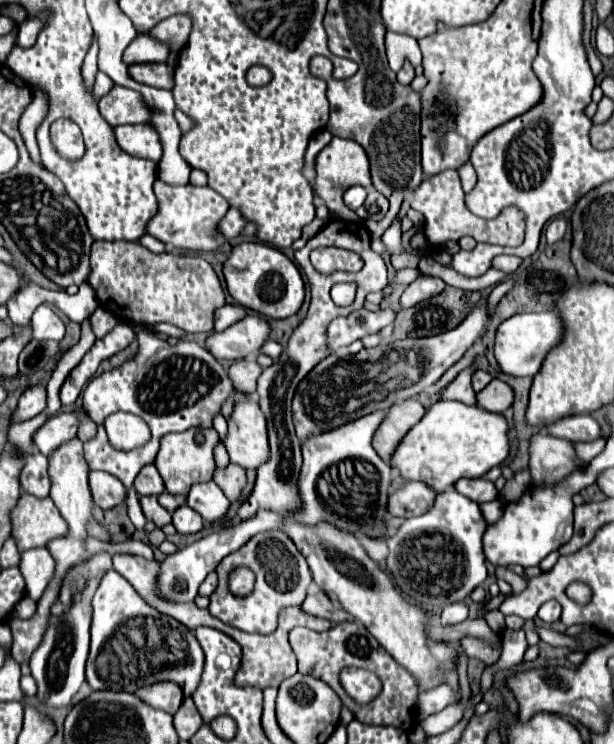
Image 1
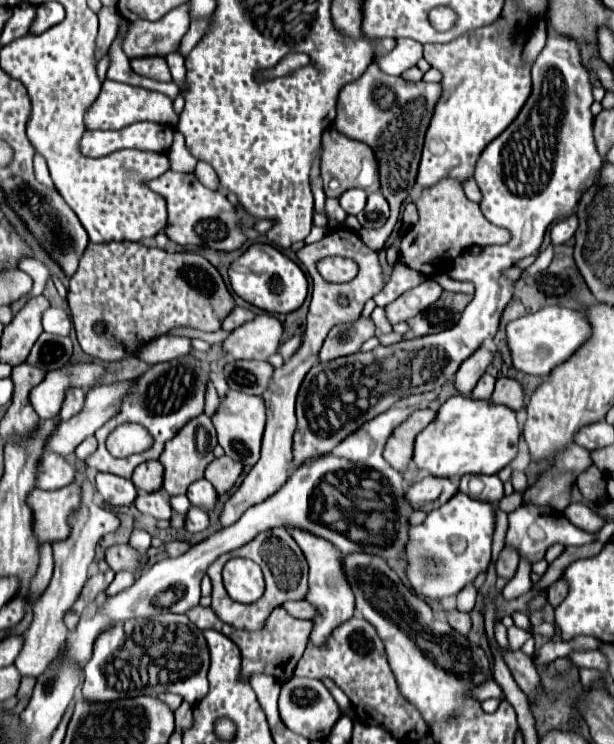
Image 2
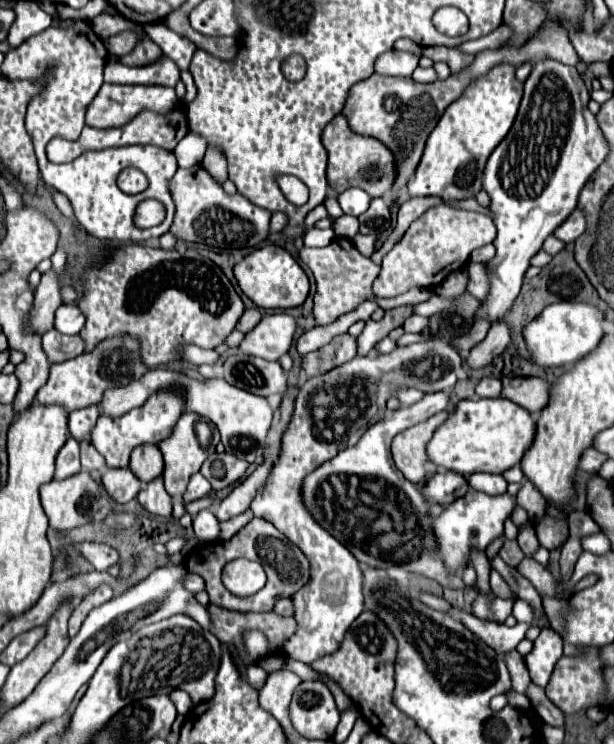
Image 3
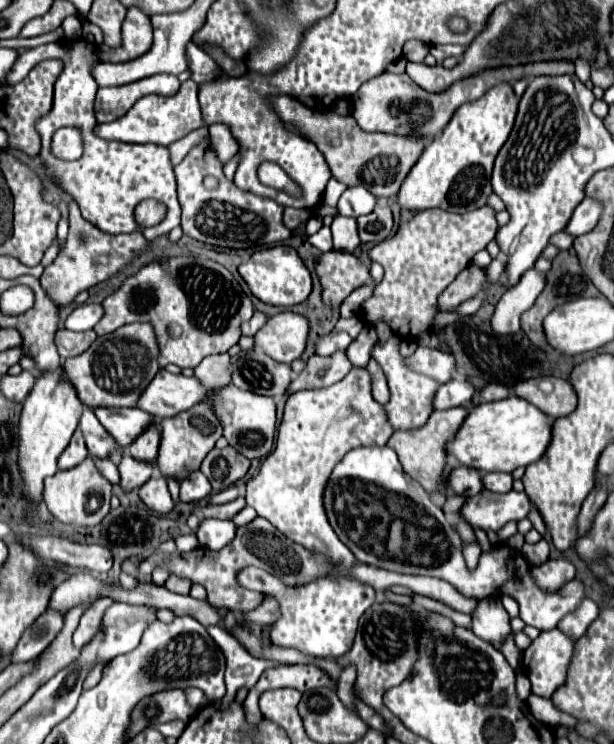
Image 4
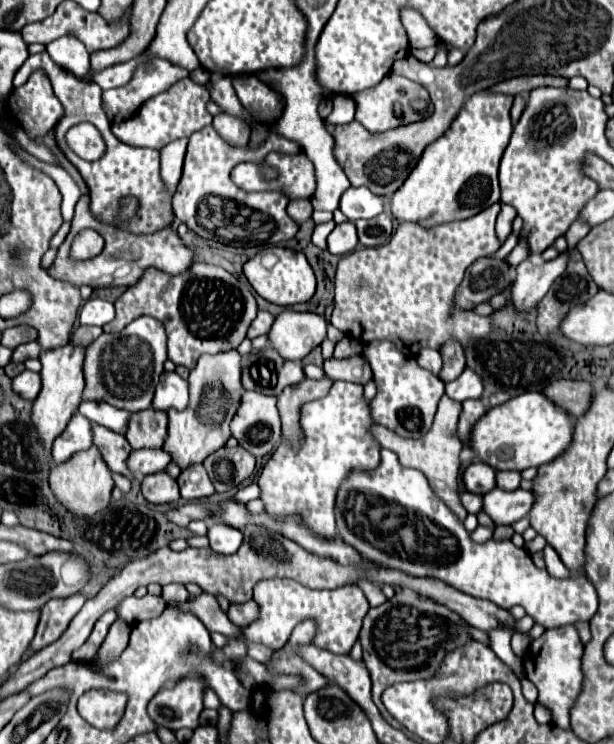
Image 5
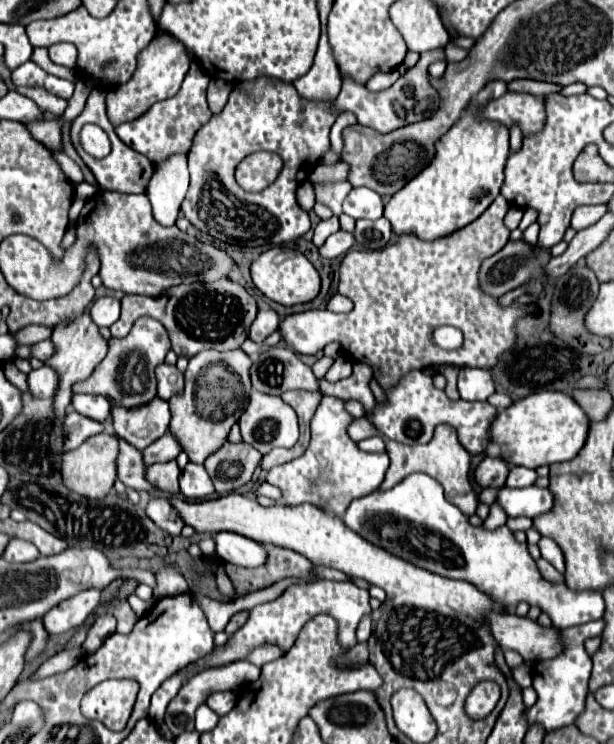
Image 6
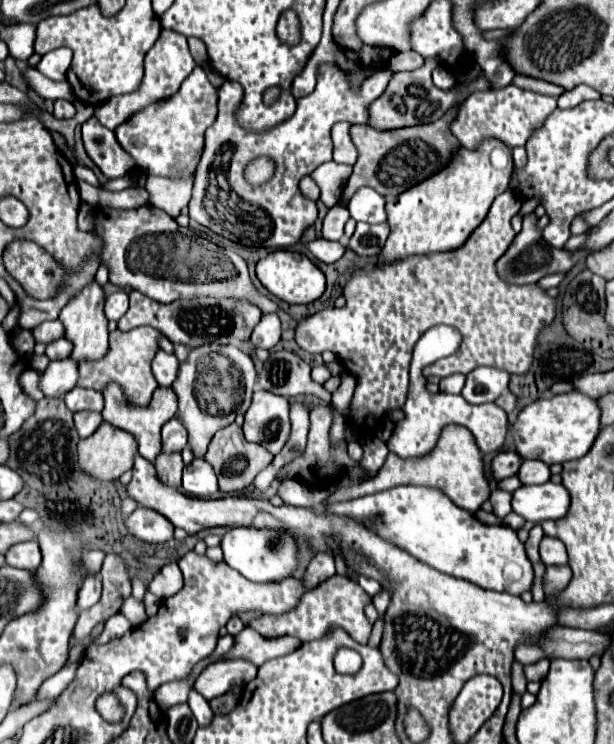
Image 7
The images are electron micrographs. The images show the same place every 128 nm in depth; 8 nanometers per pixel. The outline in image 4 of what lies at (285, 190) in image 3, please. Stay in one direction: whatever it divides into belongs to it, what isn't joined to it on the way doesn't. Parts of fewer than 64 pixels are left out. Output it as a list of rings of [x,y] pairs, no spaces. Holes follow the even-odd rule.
[[[262,162],[258,172],[260,172],[260,178],[262,178],[264,184],[270,184],[272,188],[286,190],[286,192],[292,192],[292,194],[300,194],[300,188],[296,188],[296,184],[292,184],[292,180],[288,180],[288,176],[284,174],[284,170],[278,164]]]

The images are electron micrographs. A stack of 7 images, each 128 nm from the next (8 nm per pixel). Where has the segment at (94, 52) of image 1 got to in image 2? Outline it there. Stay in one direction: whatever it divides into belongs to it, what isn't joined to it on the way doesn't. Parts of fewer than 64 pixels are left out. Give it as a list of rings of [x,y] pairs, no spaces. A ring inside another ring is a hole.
[[[102,6],[98,12],[98,18],[100,18],[100,30],[98,30],[98,38],[96,38],[96,56],[100,60],[102,54],[106,54],[108,48],[112,46],[122,18],[120,18],[116,6]]]

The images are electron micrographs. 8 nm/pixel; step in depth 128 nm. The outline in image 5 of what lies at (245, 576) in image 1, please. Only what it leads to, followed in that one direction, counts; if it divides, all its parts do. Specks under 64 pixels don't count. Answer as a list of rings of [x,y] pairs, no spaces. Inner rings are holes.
[[[334,382],[328,396],[304,404],[300,410],[300,424],[306,434],[304,446],[298,450],[290,450],[288,446],[278,446],[278,450],[272,454],[272,458],[266,462],[258,486],[262,488],[262,500],[266,504],[264,510],[272,512],[272,516],[286,516],[290,512],[300,512],[316,532],[322,536],[336,536],[336,514],[334,514],[334,504],[336,504],[336,494],[340,484],[352,474],[354,470],[368,472],[378,468],[380,464],[380,444],[368,436],[368,428],[372,424],[370,412],[368,412],[368,402],[362,398],[362,386],[352,384],[352,382]],[[287,579],[260,582],[254,588],[254,600],[260,608],[260,618],[244,626],[240,630],[240,638],[230,638],[222,650],[216,648],[210,656],[214,664],[224,666],[244,658],[248,652],[248,644],[264,644],[268,648],[280,650],[288,642],[292,628],[306,618],[320,620],[320,636],[316,636],[316,646],[328,648],[330,652],[340,652],[340,654],[350,652],[360,634],[362,620],[370,608],[368,600],[364,598],[362,590],[357,585],[342,586],[333,590],[313,590]]]

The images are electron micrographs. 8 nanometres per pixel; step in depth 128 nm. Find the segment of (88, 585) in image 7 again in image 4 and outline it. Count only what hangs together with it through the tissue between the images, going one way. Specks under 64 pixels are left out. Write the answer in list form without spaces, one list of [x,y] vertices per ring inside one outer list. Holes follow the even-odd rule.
[[[48,608],[28,632],[20,638],[20,644],[16,646],[16,652],[12,652],[12,662],[28,662],[40,656],[52,640],[58,636],[58,632],[64,626],[64,612],[58,612],[54,608]]]

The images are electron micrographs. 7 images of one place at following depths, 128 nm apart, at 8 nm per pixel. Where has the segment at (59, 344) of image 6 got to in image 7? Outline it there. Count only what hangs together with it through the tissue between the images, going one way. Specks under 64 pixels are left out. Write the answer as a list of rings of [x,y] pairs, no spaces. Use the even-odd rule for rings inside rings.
[[[92,280],[62,308],[60,322],[66,328],[66,338],[74,344],[74,350],[70,356],[72,360],[76,360],[76,362],[98,360],[100,356],[106,354],[106,350],[108,350],[108,318],[104,314],[104,302],[106,302],[104,288],[96,280]]]

